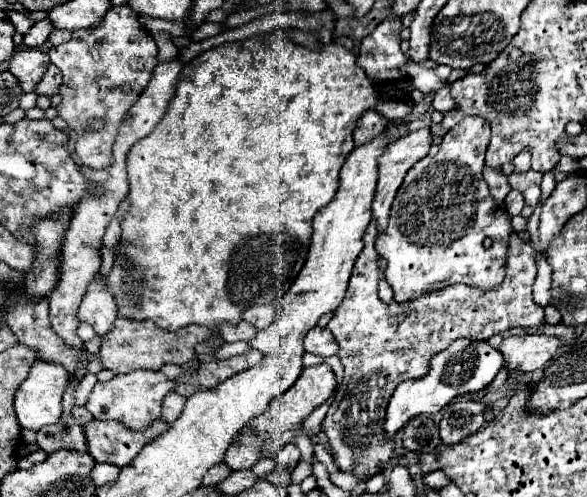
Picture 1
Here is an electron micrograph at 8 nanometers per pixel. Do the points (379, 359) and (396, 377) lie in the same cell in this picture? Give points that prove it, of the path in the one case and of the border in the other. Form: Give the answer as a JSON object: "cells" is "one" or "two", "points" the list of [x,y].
{"cells":"one","points":[[392,365]]}

